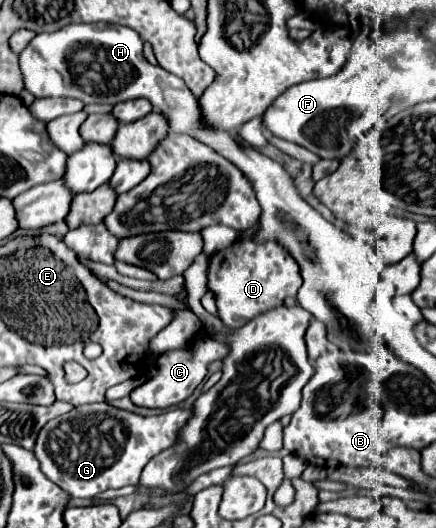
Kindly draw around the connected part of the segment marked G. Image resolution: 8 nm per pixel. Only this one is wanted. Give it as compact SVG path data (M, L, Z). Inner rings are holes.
M106 402L84 404L46 424L38 434L34 454L42 472L74 498L94 498L108 488L122 488L128 484L148 496L166 496L166 490L142 488L140 474L146 462L176 444L178 432L190 416L192 412L182 408L156 416L138 416Z

